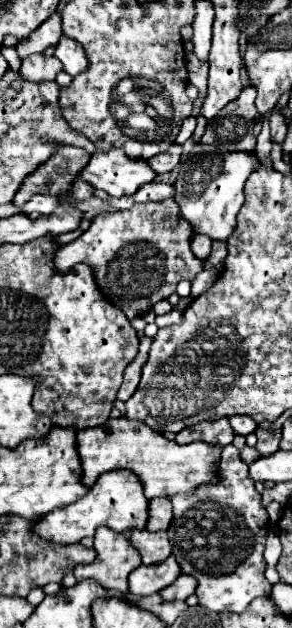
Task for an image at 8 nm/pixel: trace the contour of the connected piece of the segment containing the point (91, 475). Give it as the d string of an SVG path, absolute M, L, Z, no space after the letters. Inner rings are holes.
M117 418L105 422L103 426L85 428L77 434L77 438L85 486L93 486L101 474L119 468L133 470L141 478L145 496L149 498L195 492L203 484L219 482L217 462L221 458L221 448L207 442L191 442L187 446L179 446L175 440L167 440L163 434L149 430L145 422Z

